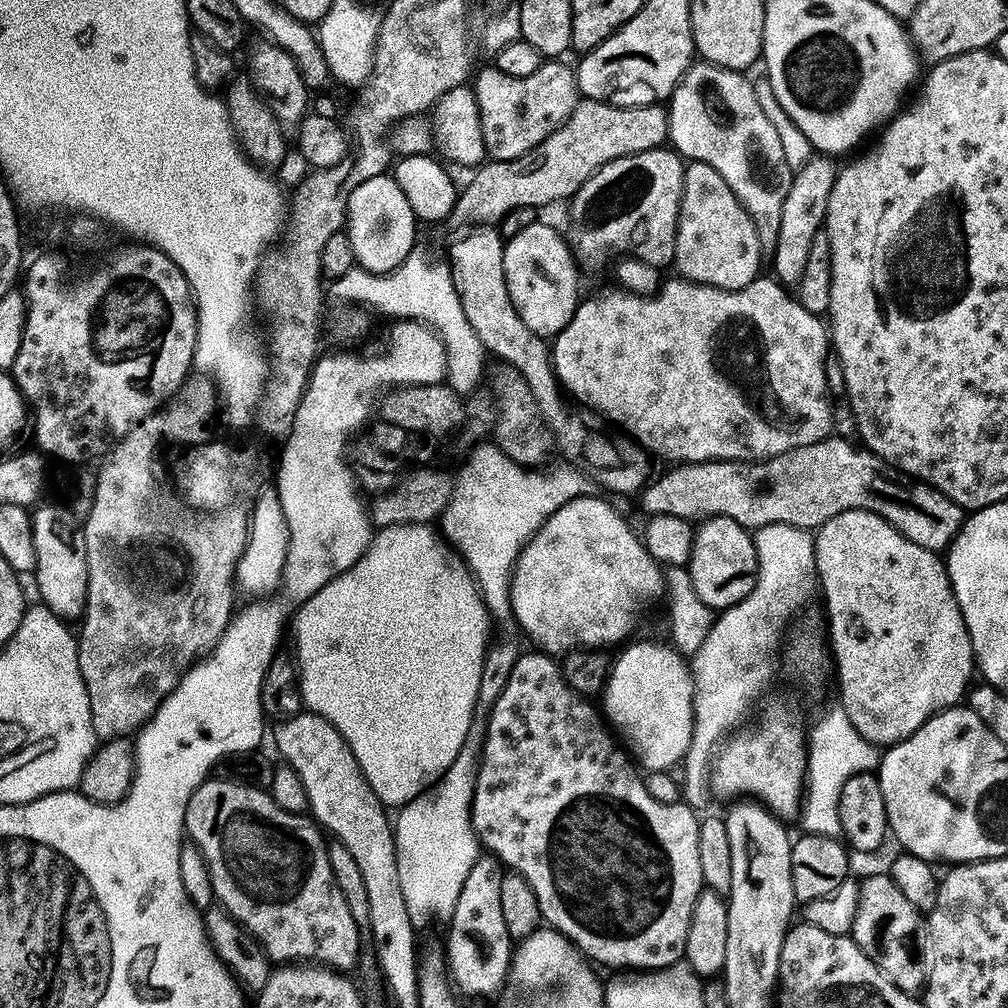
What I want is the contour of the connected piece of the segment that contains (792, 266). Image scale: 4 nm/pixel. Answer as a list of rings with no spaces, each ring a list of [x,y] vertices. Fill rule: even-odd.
[[[816,154],[807,160],[801,168],[795,169],[790,194],[786,194],[786,202],[782,202],[782,227],[778,230],[776,248],[770,253],[775,279],[785,286],[795,286],[802,278],[802,270],[806,270],[806,257],[810,255],[810,242],[814,242],[814,234],[824,228],[824,215],[830,202],[830,190],[836,181],[838,164],[828,154]]]

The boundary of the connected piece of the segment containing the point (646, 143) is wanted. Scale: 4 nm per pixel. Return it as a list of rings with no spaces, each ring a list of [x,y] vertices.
[[[587,98],[581,99],[577,103],[576,109],[568,115],[566,122],[554,132],[547,136],[542,142],[538,142],[538,146],[534,146],[534,150],[530,150],[526,154],[522,154],[513,160],[493,160],[489,159],[487,162],[479,165],[471,173],[472,176],[468,180],[468,185],[459,189],[456,197],[456,207],[454,209],[455,219],[460,219],[464,226],[496,226],[499,225],[499,220],[503,216],[508,216],[511,212],[516,212],[519,208],[540,208],[543,204],[552,204],[555,200],[567,201],[569,198],[576,195],[576,191],[584,185],[593,174],[602,166],[606,166],[610,161],[618,158],[628,158],[630,154],[638,154],[642,150],[650,150],[651,148],[659,148],[668,140],[668,110],[667,107],[660,104],[643,104],[640,108],[624,108],[620,104],[610,104],[606,100],[590,100]]]

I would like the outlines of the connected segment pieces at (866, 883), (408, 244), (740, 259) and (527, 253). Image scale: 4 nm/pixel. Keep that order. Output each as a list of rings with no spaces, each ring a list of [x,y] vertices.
[[[880,872],[859,881],[850,935],[862,954],[866,954],[898,990],[916,994],[923,989],[926,971],[921,949],[920,952],[916,949],[916,935],[922,932],[922,914],[899,892],[898,886],[894,886],[892,877]]]
[[[383,174],[362,182],[353,192],[346,196],[346,235],[353,247],[355,263],[374,273],[385,273],[395,270],[418,244],[416,239],[418,221],[414,210],[410,210],[410,202],[406,202],[406,194],[402,194],[402,186],[391,175]]]
[[[701,160],[684,165],[674,254],[674,268],[683,279],[709,284],[722,292],[742,290],[761,275],[762,249],[750,214],[738,202],[734,190],[726,186],[722,174]]]
[[[528,224],[521,232],[507,237],[504,246],[506,290],[510,290],[510,302],[514,302],[518,318],[522,318],[534,334],[555,338],[571,322],[582,296],[576,272],[578,265],[567,239],[550,225]]]

